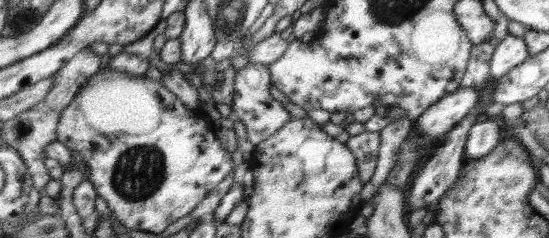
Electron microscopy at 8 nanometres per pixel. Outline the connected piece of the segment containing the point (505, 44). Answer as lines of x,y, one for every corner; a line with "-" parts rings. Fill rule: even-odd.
508,34
499,41
489,59
490,76
495,81
505,77
529,58
529,47
523,37

